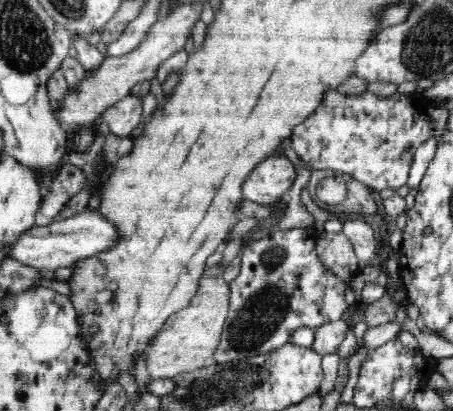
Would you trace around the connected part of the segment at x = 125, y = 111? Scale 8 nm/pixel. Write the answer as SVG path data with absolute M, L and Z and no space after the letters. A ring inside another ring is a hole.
M128 95L106 108L101 116L109 126L110 132L121 136L128 137L132 134L132 130L136 128L142 116L142 101L136 95Z

